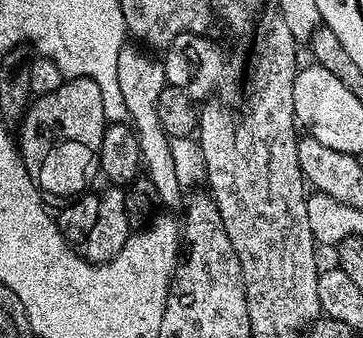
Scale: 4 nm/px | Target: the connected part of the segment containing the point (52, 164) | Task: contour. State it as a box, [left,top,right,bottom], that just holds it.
[18,78,105,201]

